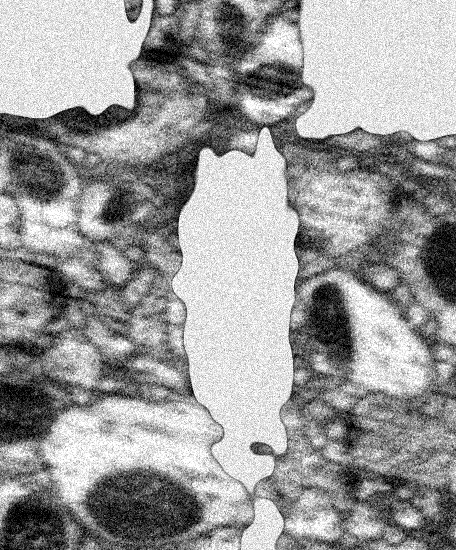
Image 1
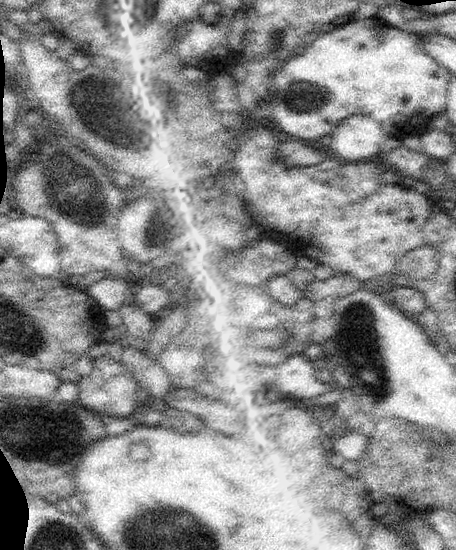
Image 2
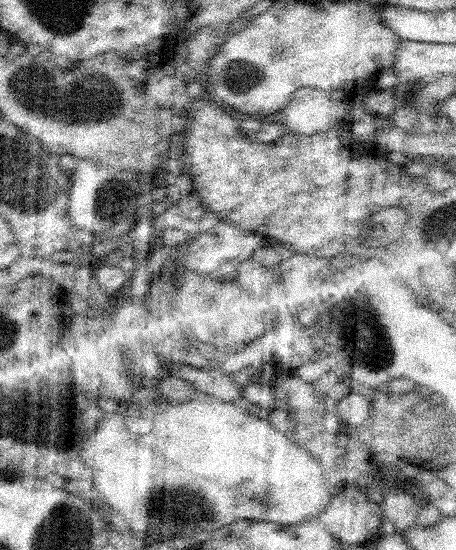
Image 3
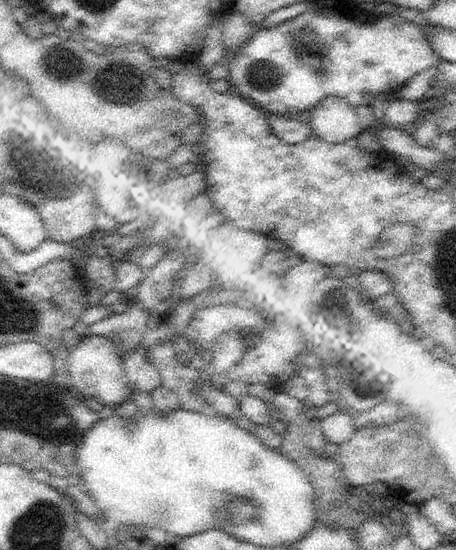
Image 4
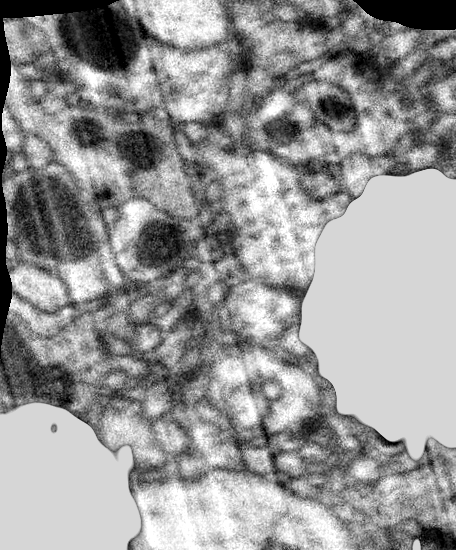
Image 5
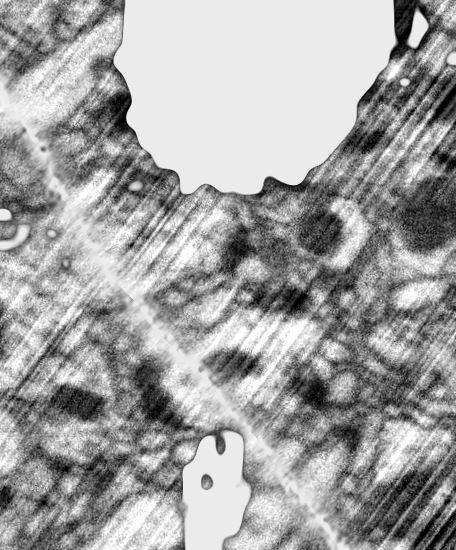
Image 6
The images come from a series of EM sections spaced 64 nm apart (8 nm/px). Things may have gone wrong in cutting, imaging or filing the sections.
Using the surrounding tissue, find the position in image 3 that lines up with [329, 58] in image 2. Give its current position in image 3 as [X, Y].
[268, 34]

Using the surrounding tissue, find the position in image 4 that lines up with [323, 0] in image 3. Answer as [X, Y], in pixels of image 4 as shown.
[357, 9]

